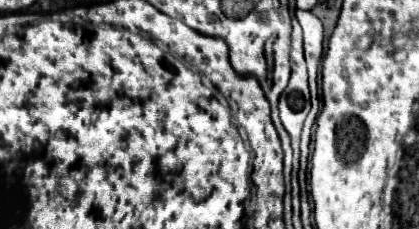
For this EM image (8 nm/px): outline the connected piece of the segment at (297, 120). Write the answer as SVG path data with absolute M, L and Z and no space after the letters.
M293 20L293 30L291 30L289 64L291 64L291 78L279 98L279 114L285 130L291 136L293 158L299 158L299 136L301 136L305 116L309 114L311 102L309 102L309 88L307 88L307 66L303 60L303 34L297 20Z

